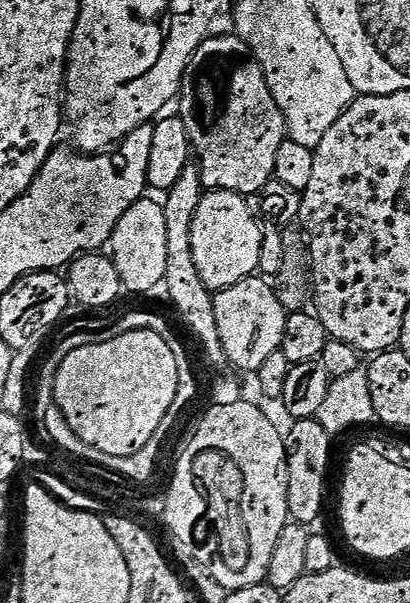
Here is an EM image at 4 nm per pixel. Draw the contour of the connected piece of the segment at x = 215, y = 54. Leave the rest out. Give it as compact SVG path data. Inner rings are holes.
M235 34L205 39L192 54L191 66L195 71L196 67L200 68L196 76L194 71L191 78L180 84L178 99L178 114L192 139L202 187L210 191L236 191L245 197L252 197L255 191L263 192L273 182L274 161L278 161L278 149L282 149L286 137L284 114L270 93L270 85L266 85L264 70L255 61L235 63L235 59L249 58L249 55L247 43ZM219 63L228 86L221 115L220 71L216 68Z

